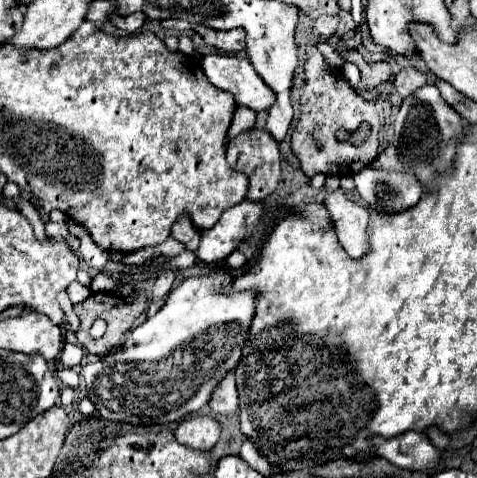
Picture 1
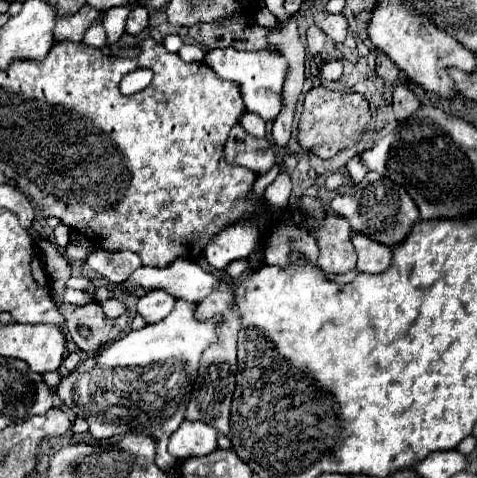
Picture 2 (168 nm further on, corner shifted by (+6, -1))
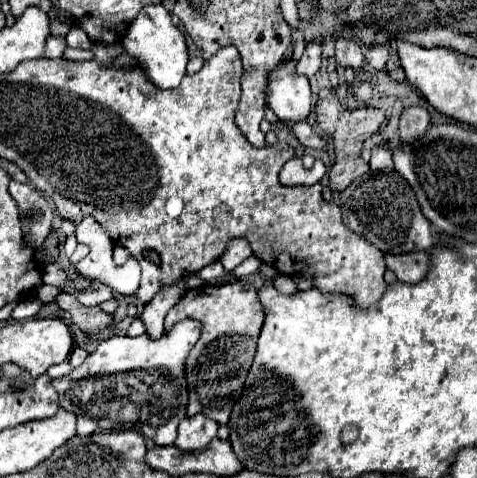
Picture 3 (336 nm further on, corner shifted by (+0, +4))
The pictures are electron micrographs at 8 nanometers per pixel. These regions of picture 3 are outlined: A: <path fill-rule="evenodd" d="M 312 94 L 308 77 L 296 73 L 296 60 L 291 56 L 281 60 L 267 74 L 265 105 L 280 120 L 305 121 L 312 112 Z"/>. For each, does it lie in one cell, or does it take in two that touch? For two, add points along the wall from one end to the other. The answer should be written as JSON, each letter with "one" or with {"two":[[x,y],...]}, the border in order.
{"A":"one"}

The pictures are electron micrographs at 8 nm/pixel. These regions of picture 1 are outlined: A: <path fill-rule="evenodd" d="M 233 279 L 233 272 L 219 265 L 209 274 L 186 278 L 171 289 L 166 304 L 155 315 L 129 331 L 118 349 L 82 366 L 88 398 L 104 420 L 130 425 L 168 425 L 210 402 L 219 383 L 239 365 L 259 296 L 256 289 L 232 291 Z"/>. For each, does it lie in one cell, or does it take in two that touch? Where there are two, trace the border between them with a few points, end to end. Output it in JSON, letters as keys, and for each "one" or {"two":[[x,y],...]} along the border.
{"A":"one"}

